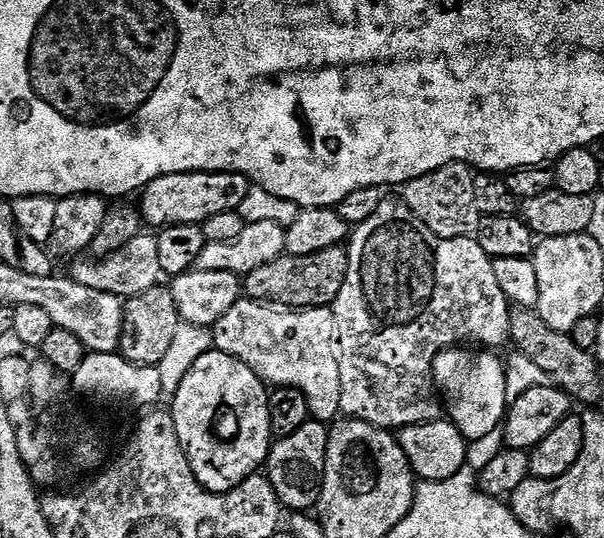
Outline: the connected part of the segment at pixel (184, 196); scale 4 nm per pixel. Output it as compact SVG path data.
M198 172L197 174L167 174L155 178L139 195L138 214L152 228L165 226L195 226L210 220L210 216L222 216L222 212L239 211L248 198L250 183L243 174L226 172Z

